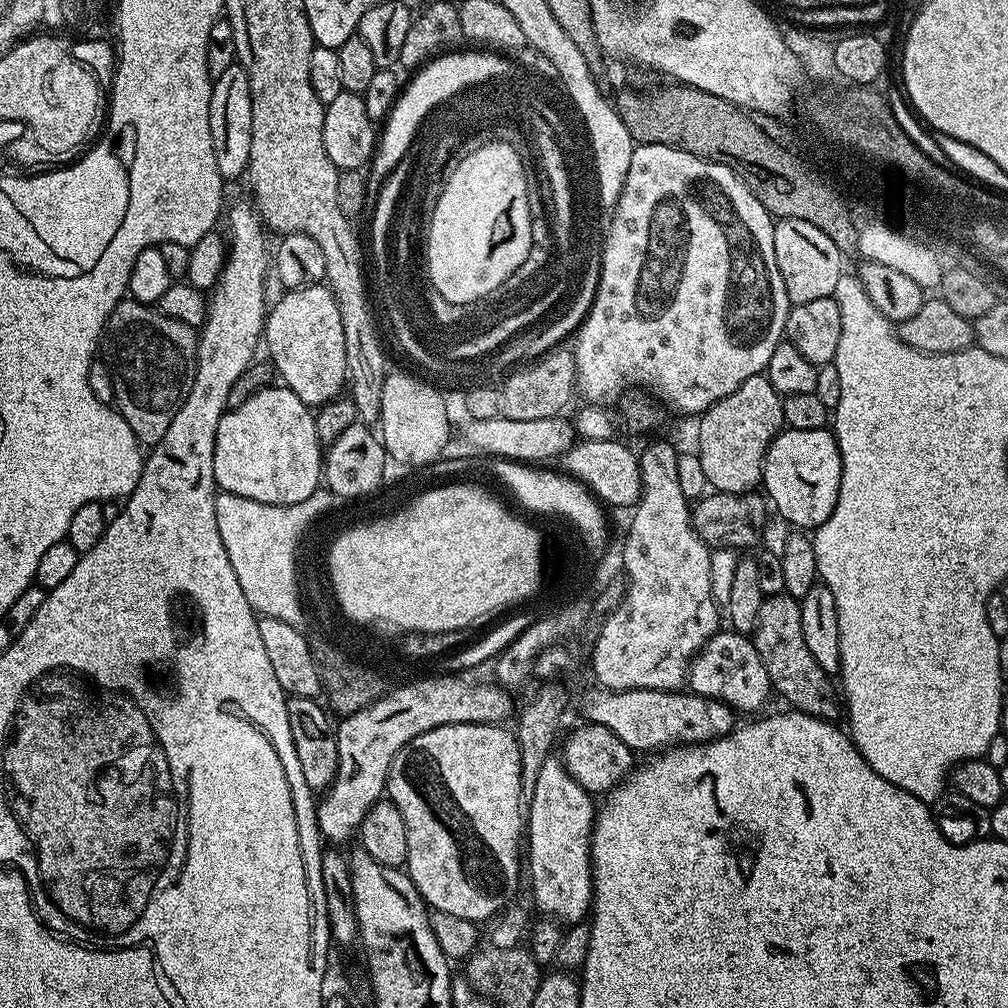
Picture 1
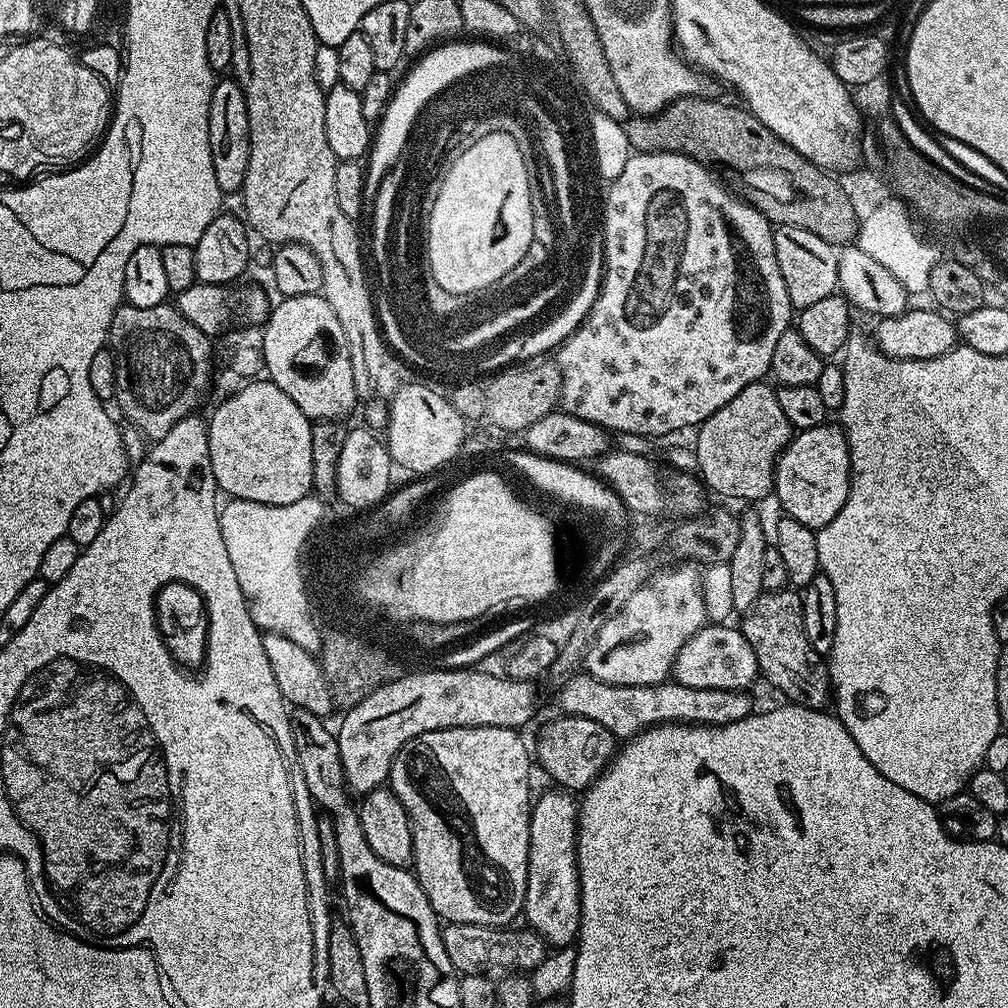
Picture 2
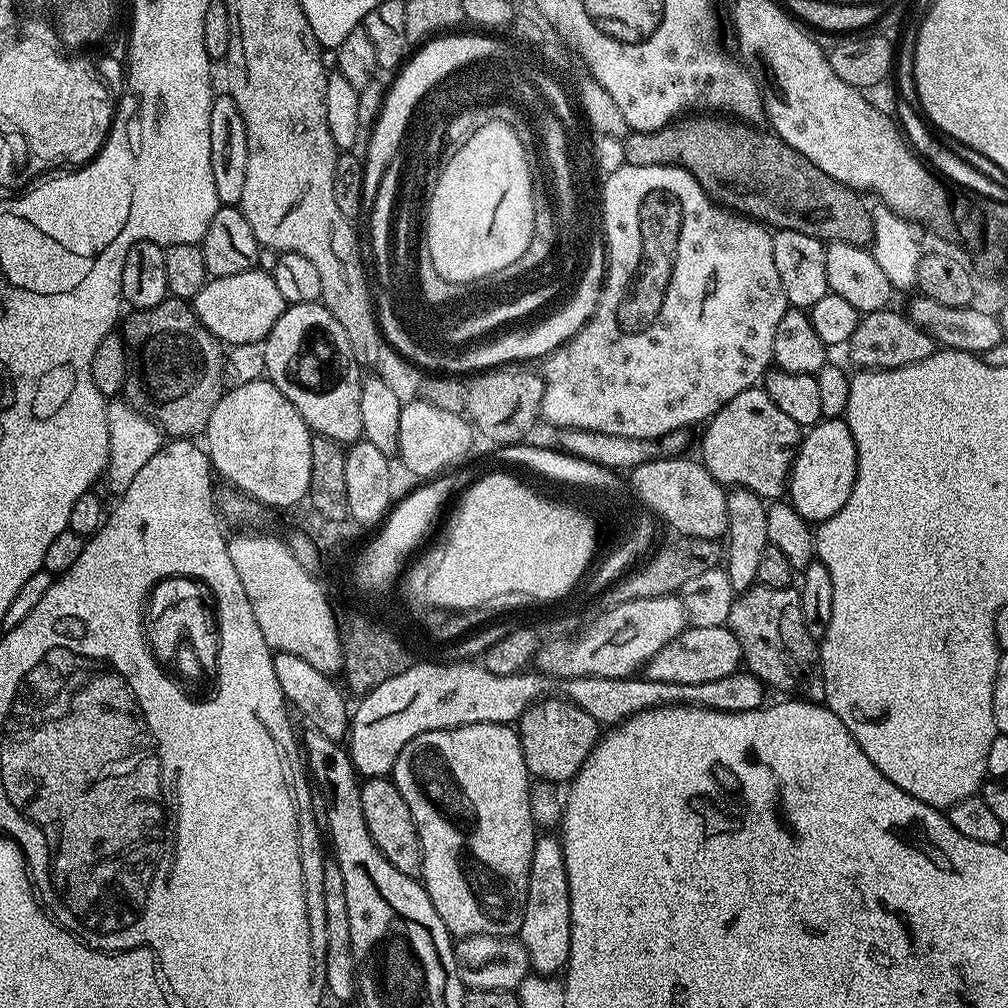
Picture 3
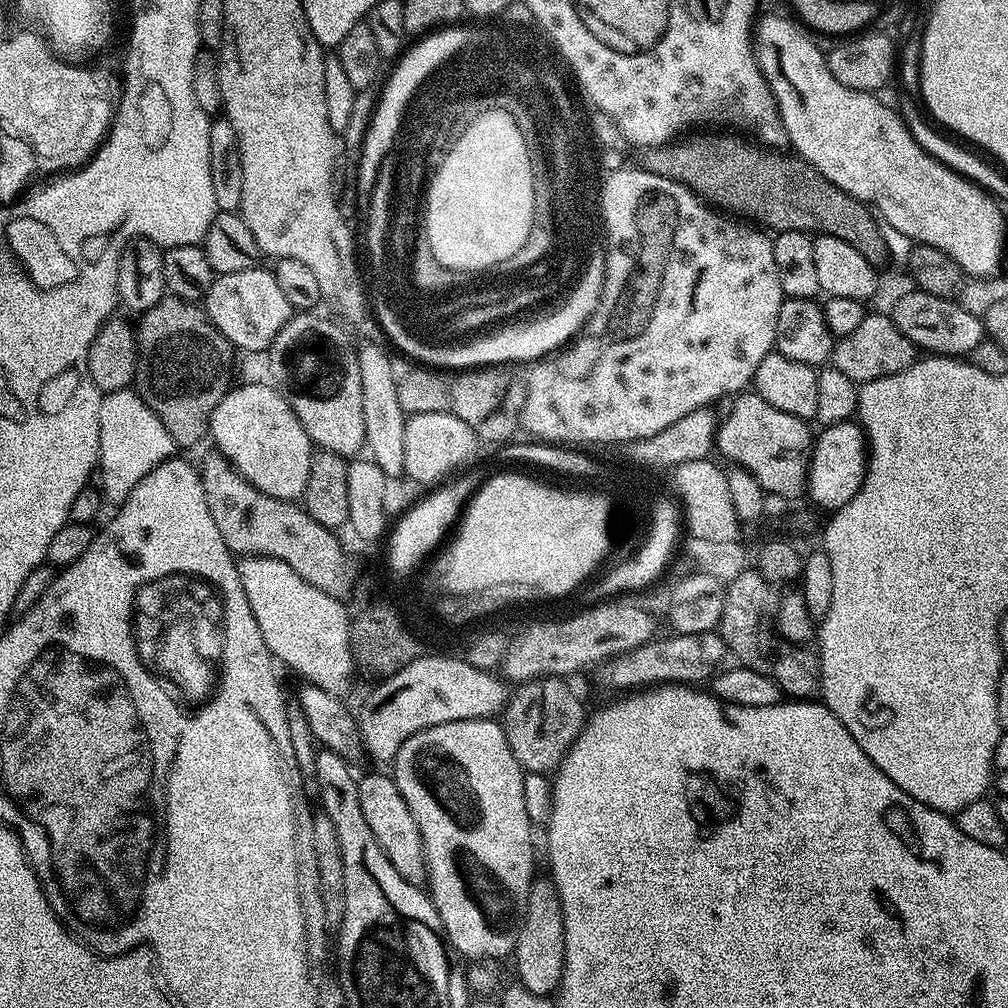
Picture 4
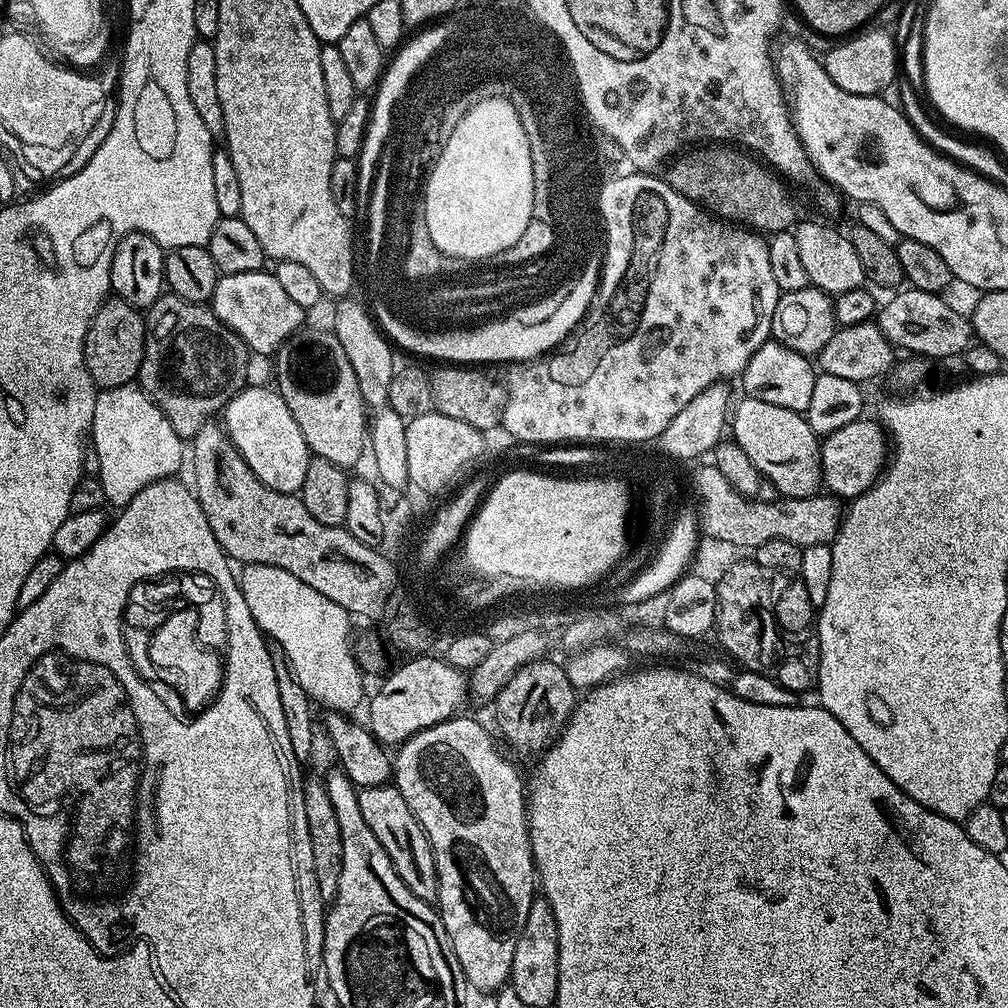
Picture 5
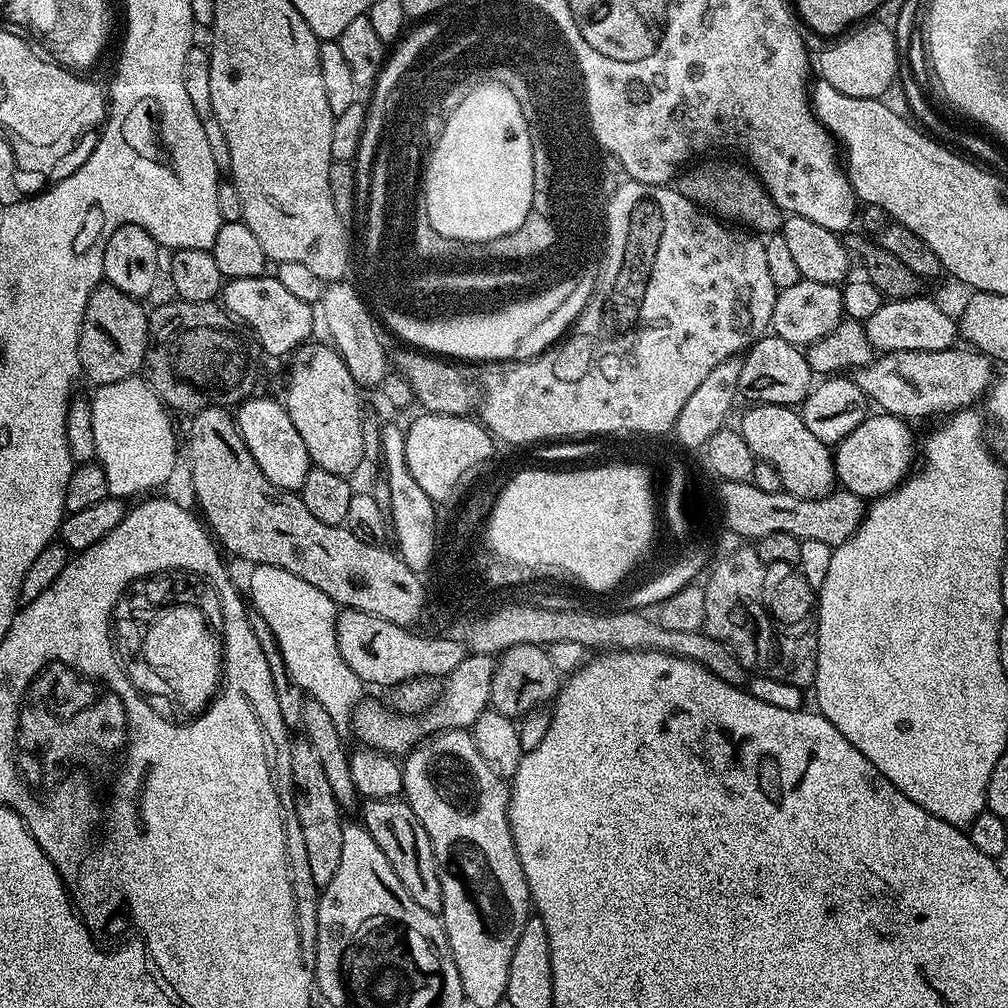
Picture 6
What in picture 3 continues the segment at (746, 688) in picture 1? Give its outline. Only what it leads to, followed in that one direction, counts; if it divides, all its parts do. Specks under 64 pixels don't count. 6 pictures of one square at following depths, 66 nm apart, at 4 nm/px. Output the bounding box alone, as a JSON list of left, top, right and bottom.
[646,626,742,684]

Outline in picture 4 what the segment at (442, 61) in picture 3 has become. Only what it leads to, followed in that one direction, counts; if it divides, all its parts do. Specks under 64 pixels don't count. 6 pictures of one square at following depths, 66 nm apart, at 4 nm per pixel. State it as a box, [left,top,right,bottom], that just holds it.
[356,26,464,218]

